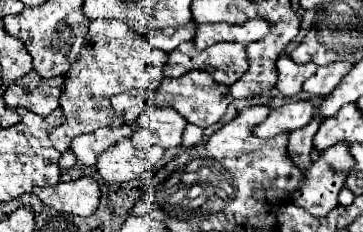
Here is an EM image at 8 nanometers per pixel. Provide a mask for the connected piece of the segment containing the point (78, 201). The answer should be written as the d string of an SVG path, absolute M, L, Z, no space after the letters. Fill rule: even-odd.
M82 176L70 182L58 182L50 188L34 188L34 194L58 212L90 216L98 208L100 188L92 176Z

